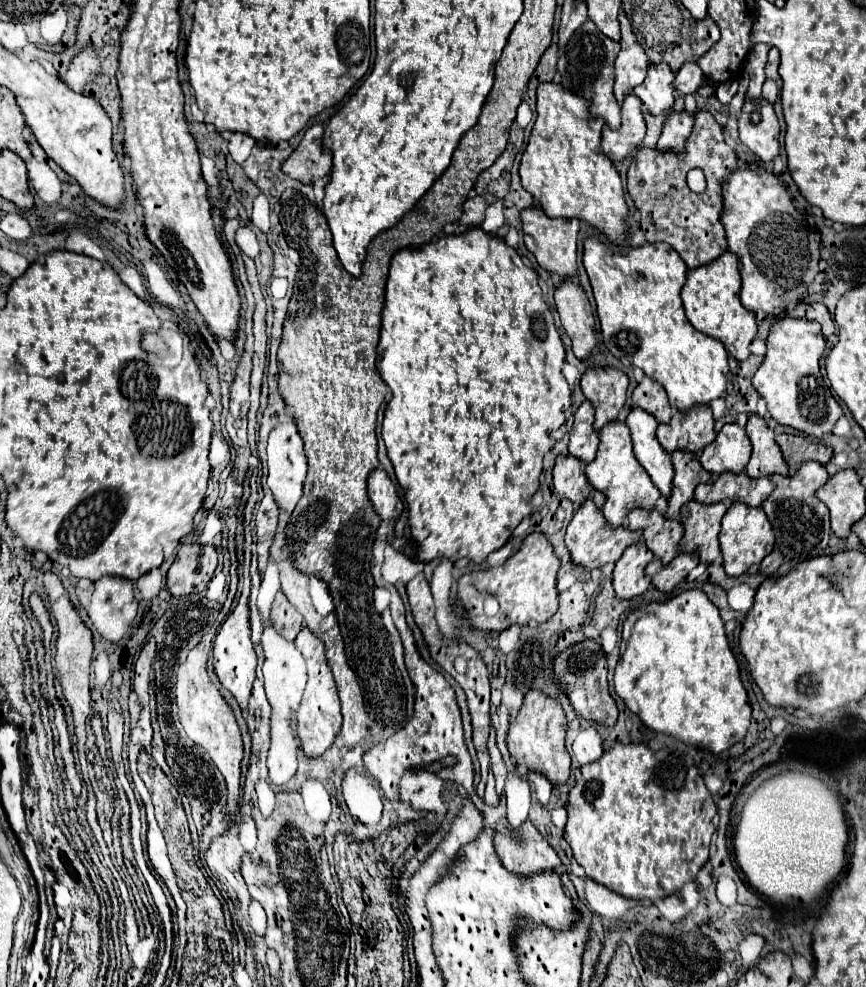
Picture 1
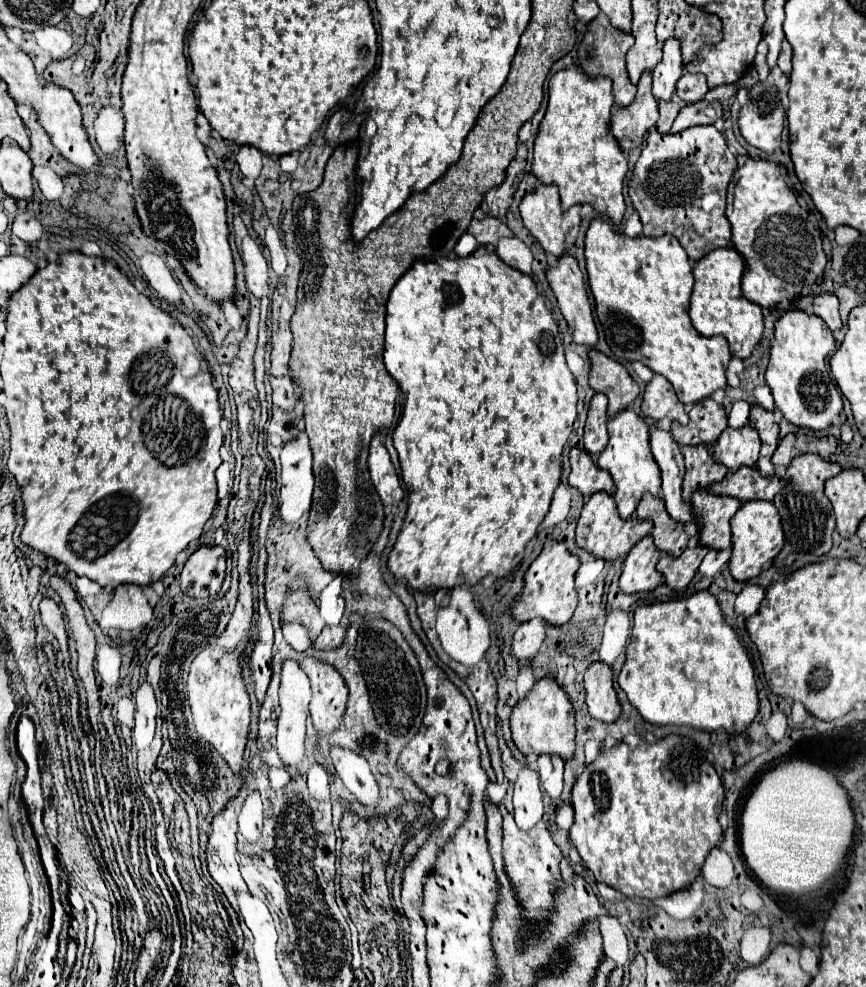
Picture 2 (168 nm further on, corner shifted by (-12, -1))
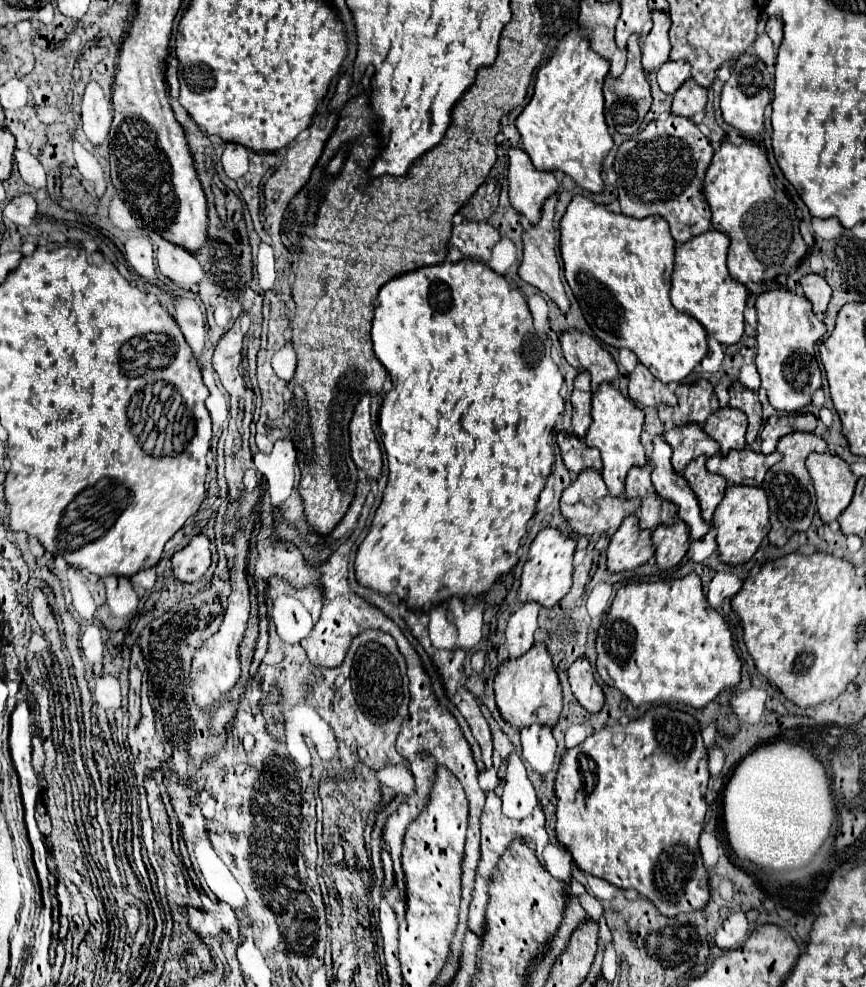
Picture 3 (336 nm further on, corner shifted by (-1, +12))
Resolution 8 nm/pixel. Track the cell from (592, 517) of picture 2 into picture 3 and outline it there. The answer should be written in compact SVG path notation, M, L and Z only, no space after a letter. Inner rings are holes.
M583 470L577 476L577 480L569 488L565 488L561 496L561 512L575 534L593 536L593 534L615 532L621 526L621 522L631 514L625 510L625 502L627 502L625 496L617 496L617 498L605 498L605 496L609 496L607 486L601 474L595 470Z

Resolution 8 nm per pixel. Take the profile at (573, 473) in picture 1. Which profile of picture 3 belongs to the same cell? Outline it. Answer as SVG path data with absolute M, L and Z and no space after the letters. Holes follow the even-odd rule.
M569 436L561 442L561 456L563 456L563 464L573 474L579 474L581 470L589 470L589 468L601 472L603 468L597 448L589 448L577 436Z

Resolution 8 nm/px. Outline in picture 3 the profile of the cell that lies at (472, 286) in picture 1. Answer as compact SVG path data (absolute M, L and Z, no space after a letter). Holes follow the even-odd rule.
M481 260L441 262L391 278L379 290L371 338L373 338L375 356L387 368L393 382L393 388L391 392L387 392L379 410L379 426L381 426L381 440L387 452L389 482L383 492L383 502L373 518L373 526L357 550L357 558L355 558L357 580L363 586L369 586L381 594L397 594L401 600L407 600L409 608L421 612L427 612L433 604L441 604L451 596L469 596L469 594L481 596L489 592L491 584L499 576L507 574L517 564L519 542L527 532L527 522L535 512L535 502L553 468L555 454L553 448L549 446L549 436L555 428L555 422L565 402L561 398L563 376L559 374L559 368L549 354L551 342L547 342L549 338L545 334L537 334L533 326L531 310L521 290L511 288L501 274L495 274L493 268L481 264Z

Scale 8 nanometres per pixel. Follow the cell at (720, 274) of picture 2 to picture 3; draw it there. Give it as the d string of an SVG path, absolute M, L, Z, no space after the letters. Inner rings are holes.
M709 230L701 236L691 238L681 244L675 252L675 270L671 278L671 302L677 310L697 318L707 334L721 344L735 344L743 336L743 310L747 300L747 290L743 284L735 282L727 272L727 250L729 236L719 230Z

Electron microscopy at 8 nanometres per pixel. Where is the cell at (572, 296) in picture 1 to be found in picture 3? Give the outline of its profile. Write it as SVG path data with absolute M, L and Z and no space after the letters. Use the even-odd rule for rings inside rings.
M551 196L547 202L545 202L545 208L543 208L543 218L537 226L531 226L525 234L523 234L523 260L521 260L521 266L519 266L519 276L539 288L543 294L547 294L563 314L569 312L569 298L565 294L565 288L563 288L563 282L561 282L561 262L559 262L559 256L557 256L557 236L555 236L555 228L553 228L553 212L555 212L555 204L557 204L557 196Z

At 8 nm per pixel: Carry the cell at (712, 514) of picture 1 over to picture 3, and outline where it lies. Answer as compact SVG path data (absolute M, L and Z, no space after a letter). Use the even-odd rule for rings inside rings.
M705 456L695 458L683 472L683 478L689 482L691 490L695 492L699 506L701 506L701 516L707 524L711 524L713 520L713 512L717 508L717 504L723 500L725 496L725 480L717 474L711 474L705 468Z

